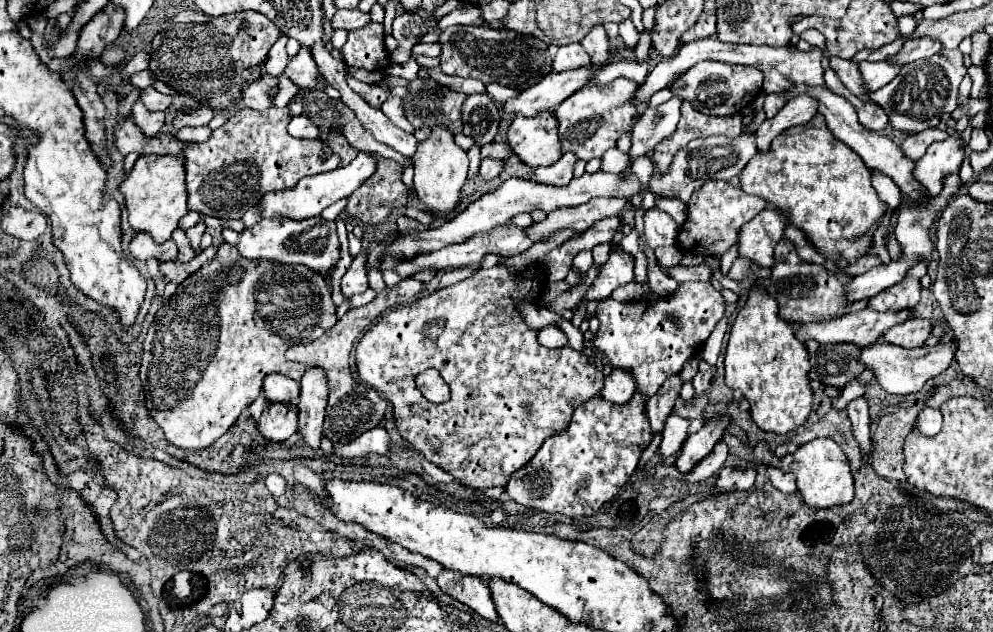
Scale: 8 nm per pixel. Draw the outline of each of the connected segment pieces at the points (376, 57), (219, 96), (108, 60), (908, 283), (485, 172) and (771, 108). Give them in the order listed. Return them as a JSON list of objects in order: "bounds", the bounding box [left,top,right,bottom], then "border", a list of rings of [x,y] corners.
[{"bounds":[340,23,390,71],"border":[[[376,23],[350,31],[350,39],[340,51],[348,67],[378,71],[390,65],[390,55],[384,45],[384,27]]]},{"bounds":[148,9,276,113],"border":[[[186,9],[152,39],[148,69],[178,95],[194,99],[194,103],[214,109],[214,113],[226,113],[238,105],[248,87],[244,71],[262,67],[262,53],[268,53],[274,41],[276,25],[262,13],[240,11],[210,17]]]},{"bounds":[99,47,126,66],"border":[[[118,47],[106,48],[99,59],[107,65],[119,66],[126,60],[126,51]]]},{"bounds":[868,277,920,311],"border":[[[906,277],[898,285],[878,293],[868,301],[868,307],[874,311],[902,311],[912,309],[920,299],[920,281],[916,277]]]},{"bounds":[478,159,504,181],"border":[[[482,159],[478,175],[480,175],[482,179],[490,181],[490,179],[494,179],[494,177],[498,177],[498,175],[500,175],[502,167],[504,167],[504,161],[496,161],[496,159]]]},{"bounds":[764,95,786,119],"border":[[[768,95],[766,97],[766,101],[764,101],[764,113],[766,113],[766,117],[770,119],[770,117],[774,117],[780,109],[782,109],[782,105],[786,103],[786,99],[784,97],[778,97],[778,95]]]}]

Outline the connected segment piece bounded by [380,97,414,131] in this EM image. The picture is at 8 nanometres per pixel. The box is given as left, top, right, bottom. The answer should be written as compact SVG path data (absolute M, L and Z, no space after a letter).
M388 97L382 105L380 105L382 113L400 129L404 131L414 131L412 125L404 119L404 113L402 113L402 105L400 105L400 97Z

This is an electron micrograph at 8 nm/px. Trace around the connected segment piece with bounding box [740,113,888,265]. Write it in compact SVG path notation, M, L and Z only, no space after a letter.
M820 113L814 115L808 123L782 132L780 137L772 141L768 153L754 155L740 175L740 187L744 193L758 195L772 203L780 213L786 215L790 225L806 235L818 253L834 263L846 261L850 265L868 255L872 249L872 235L880 227L880 221L888 209L870 185L870 169L866 163L848 145L834 137Z

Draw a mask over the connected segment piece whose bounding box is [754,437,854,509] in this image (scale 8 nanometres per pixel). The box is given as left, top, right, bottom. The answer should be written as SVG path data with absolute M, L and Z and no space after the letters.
M814 439L802 447L798 447L794 453L788 453L784 457L776 457L766 443L758 443L754 447L754 457L768 467L778 467L780 471L794 471L796 473L796 483L798 483L798 493L802 495L804 503L814 509L828 509L834 505L848 503L854 497L854 483L852 483L852 473L846 455L842 453L840 445L834 439Z

